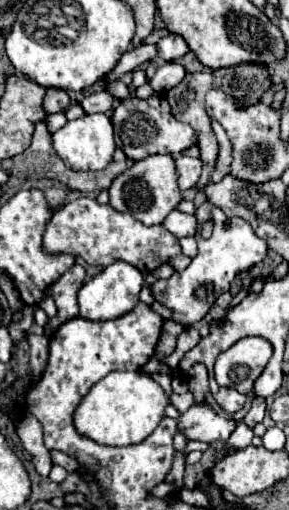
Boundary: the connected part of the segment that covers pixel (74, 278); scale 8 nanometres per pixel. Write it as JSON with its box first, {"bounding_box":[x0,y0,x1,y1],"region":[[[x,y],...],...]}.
{"bounding_box":[45,264,85,334],"region":[[[73,264],[57,282],[53,282],[47,288],[47,294],[55,300],[57,304],[57,318],[49,320],[45,326],[45,334],[53,334],[53,330],[65,322],[67,318],[73,318],[79,314],[79,306],[77,306],[77,292],[83,286],[85,280],[85,268],[81,264]]]}

